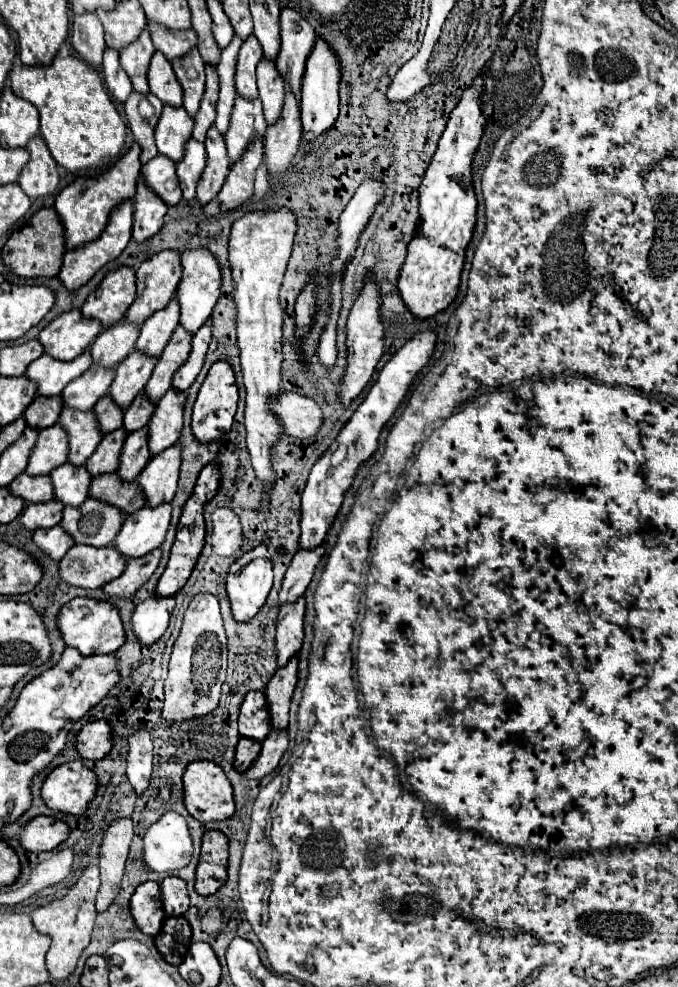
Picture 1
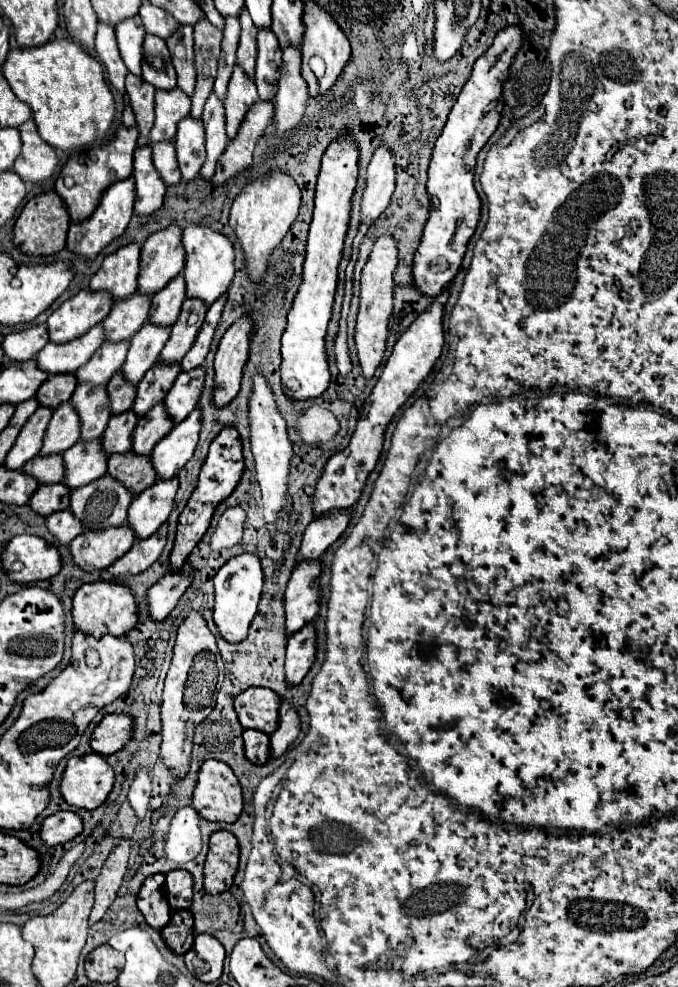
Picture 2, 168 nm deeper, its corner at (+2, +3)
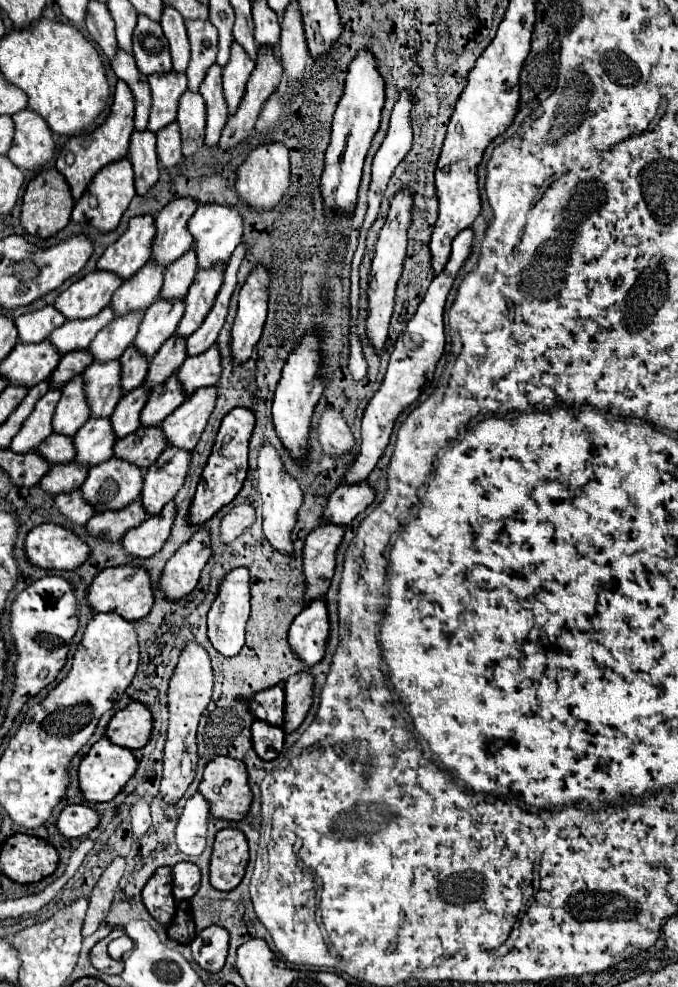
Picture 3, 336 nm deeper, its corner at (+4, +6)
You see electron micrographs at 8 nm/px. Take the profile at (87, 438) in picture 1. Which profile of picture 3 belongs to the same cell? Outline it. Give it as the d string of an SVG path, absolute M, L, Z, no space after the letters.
M119 360L115 362L93 362L81 374L85 380L85 398L89 404L91 418L109 418L121 400L121 368Z

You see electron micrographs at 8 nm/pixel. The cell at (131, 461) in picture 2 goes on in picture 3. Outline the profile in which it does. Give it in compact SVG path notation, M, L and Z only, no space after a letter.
M141 428L115 444L115 458L147 470L167 448L167 440L159 428Z

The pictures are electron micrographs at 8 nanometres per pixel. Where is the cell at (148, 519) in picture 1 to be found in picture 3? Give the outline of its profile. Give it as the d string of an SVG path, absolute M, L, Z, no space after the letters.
M167 446L161 452L159 460L145 472L139 500L147 516L157 516L163 506L175 498L175 494L185 482L189 460L191 452Z

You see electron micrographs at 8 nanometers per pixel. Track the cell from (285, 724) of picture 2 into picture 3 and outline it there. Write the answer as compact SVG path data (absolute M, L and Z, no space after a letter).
M307 672L295 674L285 682L285 734L295 732L305 720L313 698L313 676Z

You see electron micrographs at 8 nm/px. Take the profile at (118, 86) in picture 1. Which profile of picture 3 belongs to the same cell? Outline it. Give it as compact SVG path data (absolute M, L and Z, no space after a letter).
M89 2L87 8L87 30L91 38L99 44L103 54L113 60L117 54L117 40L115 40L115 24L105 4Z

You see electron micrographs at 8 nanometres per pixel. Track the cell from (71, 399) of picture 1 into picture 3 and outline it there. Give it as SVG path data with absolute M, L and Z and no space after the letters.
M133 312L125 318L113 318L91 342L89 352L97 362L111 362L117 360L127 346L133 344L137 328L141 324L143 312Z

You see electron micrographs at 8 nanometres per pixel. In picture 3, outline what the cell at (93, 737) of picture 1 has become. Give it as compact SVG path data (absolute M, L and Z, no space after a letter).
M131 702L127 708L119 710L105 730L105 738L111 738L113 744L125 746L129 750L143 748L151 734L151 714L139 704Z

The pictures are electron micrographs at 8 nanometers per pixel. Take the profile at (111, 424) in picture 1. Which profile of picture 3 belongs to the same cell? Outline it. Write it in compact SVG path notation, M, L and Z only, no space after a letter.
M129 346L121 354L119 362L121 362L121 390L123 394L127 394L145 382L149 362L135 350L135 346Z

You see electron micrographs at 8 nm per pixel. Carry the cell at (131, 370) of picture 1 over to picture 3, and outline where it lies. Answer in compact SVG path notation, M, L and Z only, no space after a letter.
M183 300L153 302L143 314L143 322L139 324L139 332L133 342L137 352L141 352L141 356L151 360L155 352L163 346L163 342L175 334L183 310L185 310Z

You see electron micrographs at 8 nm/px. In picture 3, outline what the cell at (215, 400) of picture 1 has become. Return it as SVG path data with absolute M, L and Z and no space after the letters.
M257 266L241 288L239 310L231 328L231 356L235 364L247 362L259 342L267 316L267 284L267 270Z

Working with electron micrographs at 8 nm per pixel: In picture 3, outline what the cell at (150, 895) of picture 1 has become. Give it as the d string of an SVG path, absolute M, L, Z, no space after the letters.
M159 868L145 884L143 904L159 924L169 924L175 914L175 898L171 894L171 868Z

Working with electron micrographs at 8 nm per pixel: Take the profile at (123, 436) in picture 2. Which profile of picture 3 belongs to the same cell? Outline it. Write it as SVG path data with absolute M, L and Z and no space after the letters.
M139 386L119 400L119 406L109 418L117 438L125 438L127 434L139 428L139 414L147 402L147 396L149 396L149 390L145 386Z

